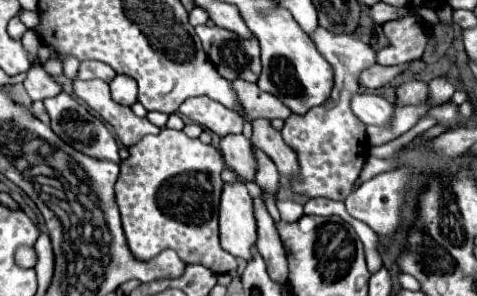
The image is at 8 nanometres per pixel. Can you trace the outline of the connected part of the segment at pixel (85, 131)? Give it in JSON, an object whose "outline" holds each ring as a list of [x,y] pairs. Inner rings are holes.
{"outline":[[[58,94],[56,98],[46,98],[44,100],[44,108],[50,116],[50,128],[54,130],[54,134],[58,134],[60,140],[64,140],[66,144],[70,144],[72,148],[76,148],[82,154],[88,154],[92,158],[100,158],[100,160],[112,160],[112,162],[120,162],[118,156],[118,144],[114,140],[114,136],[106,130],[106,126],[94,118],[82,104],[78,104],[70,94]]]}

